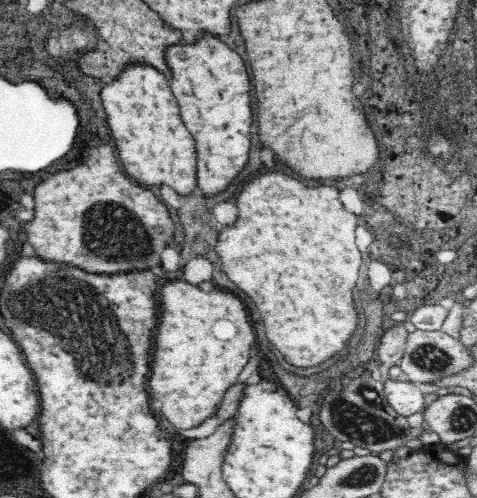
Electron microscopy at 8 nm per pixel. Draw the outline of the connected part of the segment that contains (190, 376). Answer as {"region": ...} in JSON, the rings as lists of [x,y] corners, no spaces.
{"region":[[[166,280],[164,286],[158,288],[158,326],[156,326],[156,334],[154,334],[154,340],[152,340],[152,360],[150,360],[150,394],[156,400],[162,402],[162,414],[164,414],[164,418],[168,418],[168,421],[174,426],[178,426],[178,428],[188,430],[190,427],[204,421],[206,417],[212,416],[218,402],[222,398],[222,394],[224,394],[224,390],[230,388],[230,384],[235,381],[234,378],[238,376],[238,372],[242,370],[242,366],[250,360],[252,344],[254,344],[254,330],[252,330],[250,318],[246,314],[246,306],[232,292],[216,290],[216,286],[214,286],[214,290],[206,292],[200,286],[184,282],[184,280]]]}

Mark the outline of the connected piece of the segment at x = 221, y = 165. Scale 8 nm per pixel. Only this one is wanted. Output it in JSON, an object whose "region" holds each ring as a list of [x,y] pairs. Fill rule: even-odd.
{"region":[[[204,31],[191,43],[176,41],[164,47],[163,59],[168,67],[167,84],[177,100],[180,114],[188,131],[192,134],[197,161],[197,187],[204,195],[224,190],[230,180],[244,168],[248,160],[250,135],[252,134],[252,98],[250,98],[250,76],[242,58],[214,33]]]}

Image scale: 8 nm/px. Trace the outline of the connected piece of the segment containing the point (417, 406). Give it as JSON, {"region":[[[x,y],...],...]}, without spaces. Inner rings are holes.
{"region":[[[388,378],[383,387],[386,400],[400,416],[412,416],[424,408],[425,392],[421,391],[414,382]]]}

